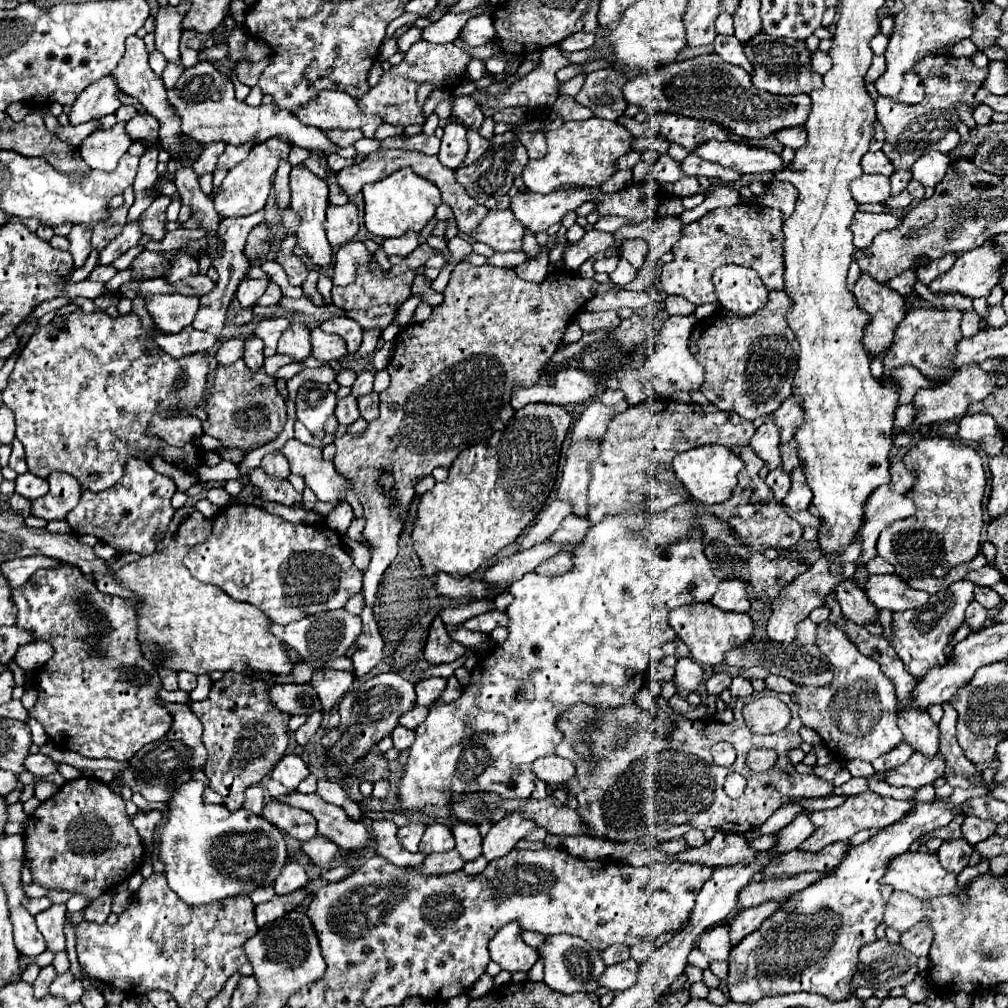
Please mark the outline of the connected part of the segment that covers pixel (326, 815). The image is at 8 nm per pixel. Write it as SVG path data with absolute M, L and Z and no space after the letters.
M294 791L292 795L288 795L288 799L282 799L282 801L292 807L310 811L318 821L318 833L332 839L348 853L360 851L362 847L372 845L370 827L364 819L348 817L344 807L326 803L318 793L302 795L300 791Z

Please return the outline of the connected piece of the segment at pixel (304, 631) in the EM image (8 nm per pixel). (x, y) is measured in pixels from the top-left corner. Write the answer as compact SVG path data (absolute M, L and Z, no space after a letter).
M336 609L336 611L326 611L326 613L316 613L316 615L306 615L300 621L294 621L290 625L272 625L270 631L286 641L304 661L322 665L332 657L342 657L346 649L356 641L356 637L362 631L362 621L360 617L348 613L346 609Z

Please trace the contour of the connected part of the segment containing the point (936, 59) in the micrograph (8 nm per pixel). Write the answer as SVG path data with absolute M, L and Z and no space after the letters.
M928 55L928 59L922 59L916 65L916 71L918 71L920 79L924 81L924 89L926 89L926 97L922 103L902 105L902 103L888 101L884 97L878 97L878 101L876 101L876 117L882 123L884 133L886 133L882 151L896 167L894 175L890 177L892 195L898 195L902 189L906 189L906 185L912 179L912 171L910 171L912 163L920 155L934 151L934 149L940 153L950 153L960 143L960 135L958 135L956 127L962 121L958 117L956 103L962 101L962 103L970 105L974 111L978 107L974 93L984 85L984 79L988 77L988 67L980 69L974 65L974 61L970 57L956 59L952 55Z

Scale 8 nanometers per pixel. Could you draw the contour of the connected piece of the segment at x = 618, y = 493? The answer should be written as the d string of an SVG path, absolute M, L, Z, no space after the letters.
M652 397L644 403L628 407L610 421L608 431L600 439L600 453L590 463L590 473L592 473L592 481L588 485L590 521L598 523L608 515L630 511L632 499L634 505L638 503L638 497L634 493L646 495L640 497L640 501L646 499L646 505L654 511L664 511L668 507L684 503L684 499L688 499L686 489L658 483L656 481L658 467L662 465L664 469L670 469L676 453L708 443L718 443L724 447L748 445L752 435L754 435L752 421L740 419L740 415L736 415L734 411L732 413L720 411L712 403L696 405L696 403L678 403L672 399Z

